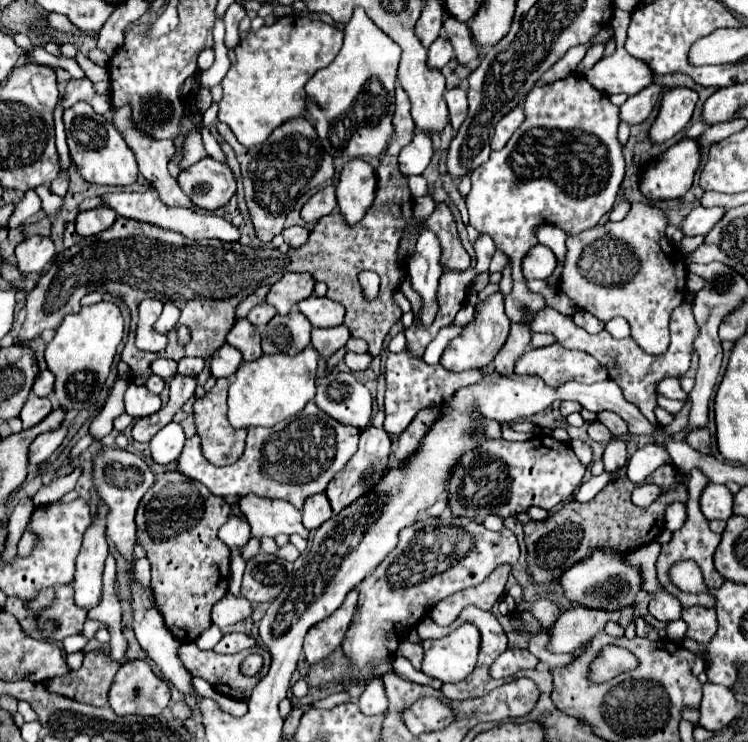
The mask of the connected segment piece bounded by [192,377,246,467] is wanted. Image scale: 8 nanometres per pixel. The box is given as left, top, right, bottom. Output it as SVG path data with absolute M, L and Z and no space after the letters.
M220 377L216 385L204 395L204 399L194 399L192 403L192 413L194 413L194 425L196 425L196 435L200 437L202 445L202 455L216 467L232 465L240 459L244 451L244 441L246 441L246 429L234 429L228 419L226 419L226 393L228 393L228 379Z

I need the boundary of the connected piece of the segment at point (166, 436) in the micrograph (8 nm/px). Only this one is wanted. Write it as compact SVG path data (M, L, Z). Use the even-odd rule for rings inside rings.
M168 423L152 441L150 441L150 453L154 463L158 465L170 465L174 463L184 447L184 431L178 423Z

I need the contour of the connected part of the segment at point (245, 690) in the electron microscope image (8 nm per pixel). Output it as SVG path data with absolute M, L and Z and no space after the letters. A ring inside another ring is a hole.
M184 643L180 647L180 659L182 659L184 667L192 675L198 675L204 681L208 681L218 693L228 691L228 695L232 695L232 697L236 697L240 701L248 701L246 697L250 695L252 687L258 683L260 675L258 677L244 677L238 671L238 665L252 651L264 657L262 675L266 675L268 667L270 667L270 653L264 647L260 647L260 645L254 645L252 649L240 651L236 655L218 655L214 651L202 651L194 643Z

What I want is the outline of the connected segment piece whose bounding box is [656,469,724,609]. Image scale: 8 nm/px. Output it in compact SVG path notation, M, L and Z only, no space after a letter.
M692 469L692 471L690 471L690 477L688 477L688 501L686 501L688 519L686 519L686 523L684 523L678 531L672 533L672 541L666 543L666 545L662 545L662 551L660 551L658 561L656 561L656 571L658 571L658 581L660 581L660 585L662 585L670 595L674 595L674 597L682 603L684 609L696 607L696 605L710 609L710 607L716 607L716 599L714 599L712 595L708 595L708 593L704 593L704 595L688 595L688 593L682 593L682 591L678 591L678 589L670 583L670 579L668 579L668 567L670 567L672 563L676 563L680 557L692 557L692 559L700 565L700 569L704 571L704 581L706 581L706 585L708 585L710 589L718 589L718 587L724 583L724 577L718 575L718 571L714 569L714 563L712 563L712 555L714 555L714 551L716 551L716 547L718 547L718 543L720 543L720 535L716 535L716 533L710 531L708 519L706 519L706 517L702 515L702 511L700 511L700 495L702 495L702 491L704 491L704 487L706 487L708 483L710 483L708 477L706 477L700 469Z

